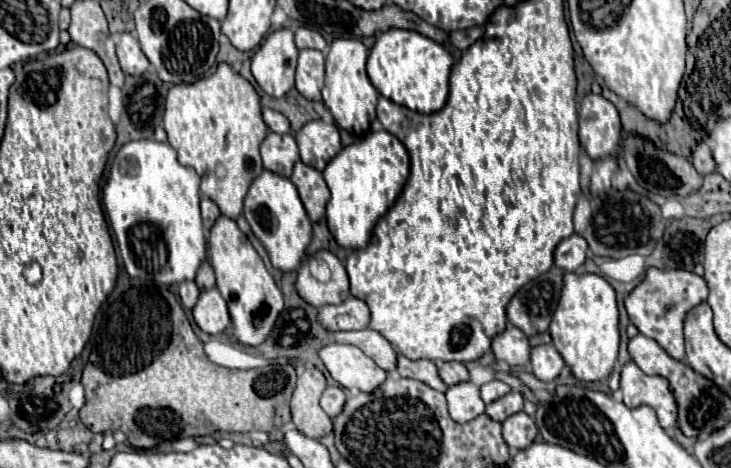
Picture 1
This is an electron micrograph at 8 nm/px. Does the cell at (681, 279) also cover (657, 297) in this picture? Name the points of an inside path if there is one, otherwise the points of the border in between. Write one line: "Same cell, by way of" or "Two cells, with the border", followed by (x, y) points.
Same cell, by way of (669, 293)

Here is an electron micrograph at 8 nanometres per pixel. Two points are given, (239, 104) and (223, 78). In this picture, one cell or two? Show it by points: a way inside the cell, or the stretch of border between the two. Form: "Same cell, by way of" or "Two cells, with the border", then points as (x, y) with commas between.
Same cell, by way of (233, 90)

